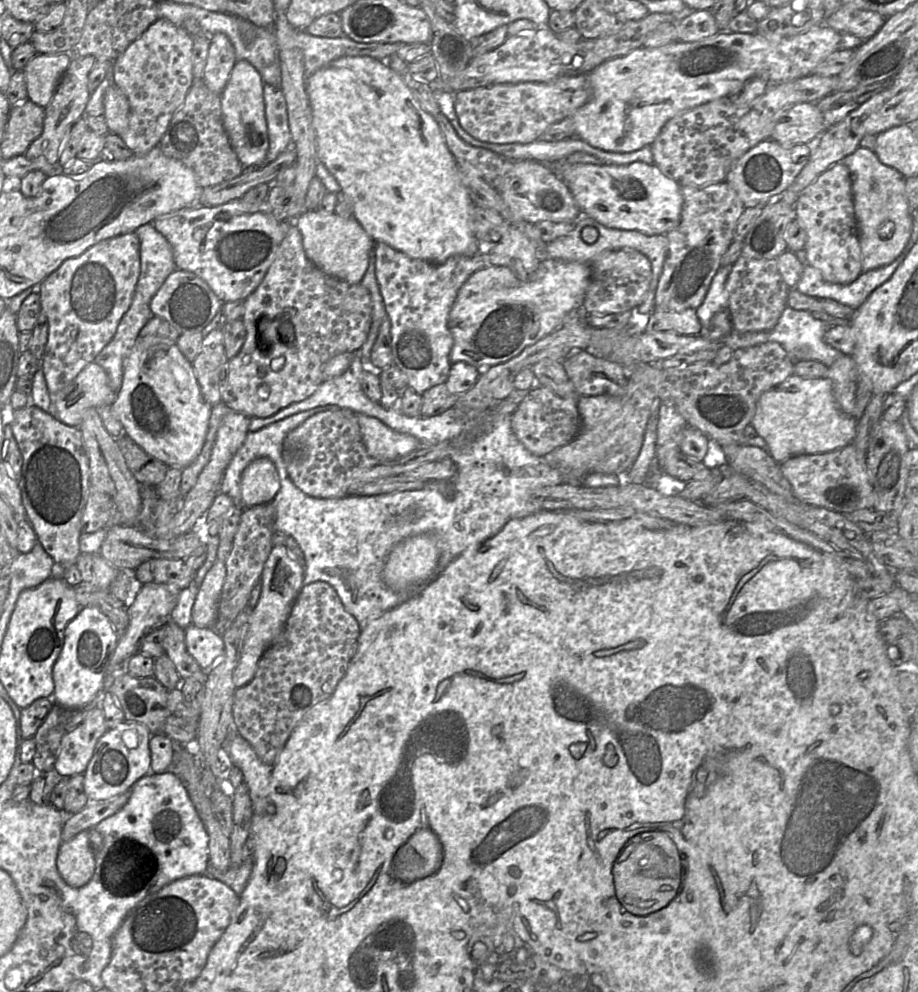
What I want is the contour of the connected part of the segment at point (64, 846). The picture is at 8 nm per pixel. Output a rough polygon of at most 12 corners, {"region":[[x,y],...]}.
{"region":[[84,830],[60,845],[56,865],[80,888],[92,878],[95,853]]}

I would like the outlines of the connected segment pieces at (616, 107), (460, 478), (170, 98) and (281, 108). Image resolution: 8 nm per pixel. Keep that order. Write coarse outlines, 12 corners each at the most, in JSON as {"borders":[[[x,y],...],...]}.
{"borders":[[[822,24],[779,41],[722,30],[589,73],[574,135],[610,152],[736,92],[812,74]],[[506,415],[429,486],[314,498],[288,482],[274,529],[363,627],[406,602],[382,579],[438,537],[437,576],[568,481]],[[158,18],[112,63],[134,155],[194,82],[193,37]],[[264,84],[269,148],[263,165],[291,146],[282,91]]]}

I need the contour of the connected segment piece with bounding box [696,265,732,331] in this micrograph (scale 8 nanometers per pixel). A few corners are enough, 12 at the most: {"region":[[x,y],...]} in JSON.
{"region":[[732,265],[718,269],[696,309],[703,331],[727,309],[725,284]]}

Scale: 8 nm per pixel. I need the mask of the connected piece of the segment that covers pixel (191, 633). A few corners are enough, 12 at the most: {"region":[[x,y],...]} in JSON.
{"region":[[213,628],[185,629],[188,653],[204,671],[224,655]]}

